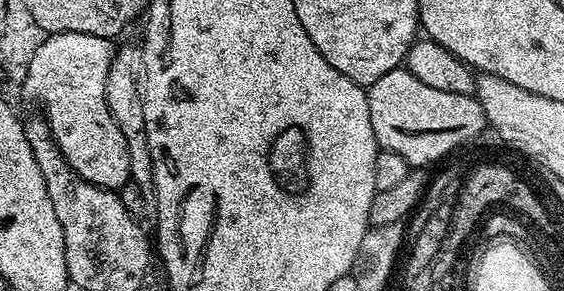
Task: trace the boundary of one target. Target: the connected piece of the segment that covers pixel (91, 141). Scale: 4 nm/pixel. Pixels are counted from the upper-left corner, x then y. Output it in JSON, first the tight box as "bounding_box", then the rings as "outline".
{"bounding_box":[20,33,130,191],"outline":[[[51,33],[43,36],[41,43],[36,47],[20,82],[23,95],[30,101],[39,101],[42,104],[41,112],[52,131],[52,139],[60,147],[72,171],[76,171],[78,177],[96,187],[117,191],[130,180],[130,164],[124,135],[120,127],[116,127],[116,119],[112,119],[106,102],[108,71],[114,59],[115,48],[115,42],[109,37],[83,33]]]}

